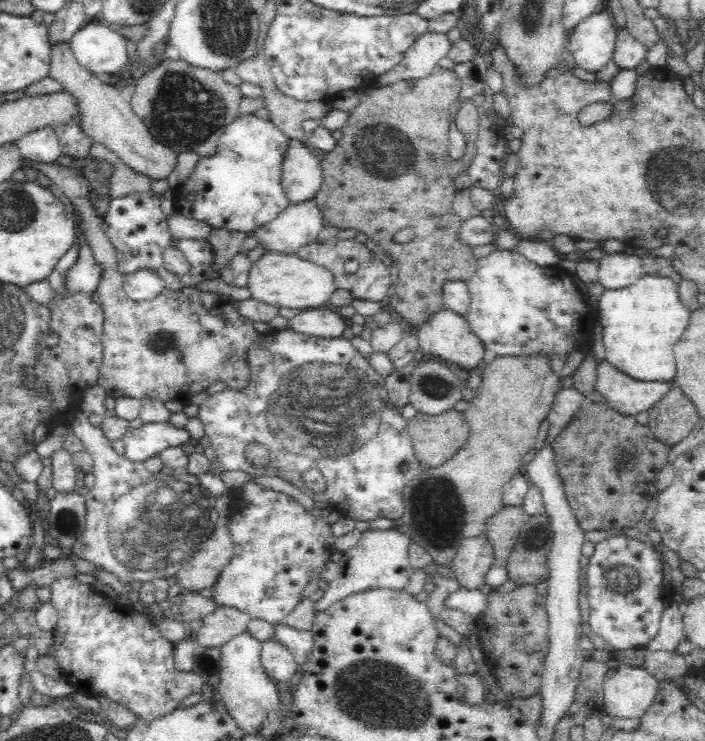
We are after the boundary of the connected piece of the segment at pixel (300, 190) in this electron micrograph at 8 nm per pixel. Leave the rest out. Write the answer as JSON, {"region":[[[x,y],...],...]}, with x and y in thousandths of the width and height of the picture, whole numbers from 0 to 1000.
{"region":[[[409,188],[399,219],[399,250],[413,275],[447,267],[457,248],[454,208],[431,188]]]}

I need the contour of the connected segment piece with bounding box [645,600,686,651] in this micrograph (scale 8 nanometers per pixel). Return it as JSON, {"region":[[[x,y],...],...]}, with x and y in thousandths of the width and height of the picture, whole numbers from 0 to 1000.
{"region":[[[952,810],[935,842],[935,850],[925,866],[915,874],[925,879],[956,879],[959,872],[973,861],[969,849],[969,821],[959,811]]]}

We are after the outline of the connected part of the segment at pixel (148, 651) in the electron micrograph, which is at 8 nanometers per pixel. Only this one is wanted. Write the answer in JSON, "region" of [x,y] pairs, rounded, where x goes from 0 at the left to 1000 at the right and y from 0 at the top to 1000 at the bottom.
{"region":[[[85,780],[71,789],[77,819],[84,827],[75,845],[75,862],[67,881],[57,887],[79,893],[84,911],[115,935],[128,941],[152,939],[191,964],[196,973],[213,973],[235,966],[258,950],[275,934],[287,933],[288,916],[274,906],[257,907],[247,892],[247,872],[238,860],[214,837],[214,833],[187,821],[183,812],[149,803],[128,788],[116,788],[106,780]]]}

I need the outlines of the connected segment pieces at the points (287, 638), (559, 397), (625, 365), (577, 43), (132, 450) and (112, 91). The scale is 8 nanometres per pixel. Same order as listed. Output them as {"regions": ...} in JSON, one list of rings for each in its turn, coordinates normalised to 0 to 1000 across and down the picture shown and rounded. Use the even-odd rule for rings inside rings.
{"regions":[[[[397,838],[386,841],[387,858],[396,864],[417,884],[420,895],[430,900],[434,896],[434,887],[438,884],[443,872],[443,854],[434,850],[423,850]]],[[[797,522],[791,526],[776,556],[779,580],[774,598],[782,601],[783,592],[789,591],[789,587],[806,572],[811,560],[823,551],[828,537],[830,533],[820,529],[814,522]]],[[[912,370],[899,383],[877,391],[860,390],[850,406],[848,424],[851,437],[855,440],[855,463],[858,484],[877,499],[913,516],[953,514],[959,505],[959,483],[953,478],[956,464],[970,451],[970,440],[976,437],[976,416],[965,406],[962,399],[962,382],[946,372]]],[[[862,8],[823,26],[806,45],[803,65],[810,69],[813,86],[845,99],[868,81],[875,34]]],[[[235,570],[203,571],[197,578],[182,579],[173,591],[174,613],[187,622],[201,623],[237,602],[254,602],[272,594],[261,576],[251,578]]],[[[79,55],[72,61],[70,103],[77,116],[99,124],[112,140],[113,179],[129,192],[140,192],[167,209],[172,219],[210,240],[233,240],[250,219],[250,206],[221,192],[203,163],[187,150],[182,134],[162,113],[143,111],[130,96],[122,96],[104,76],[98,55]]]]}

